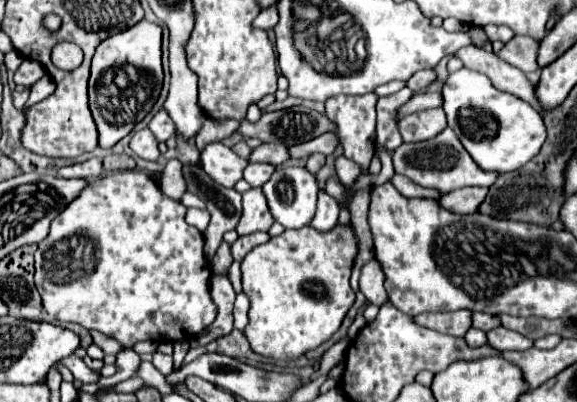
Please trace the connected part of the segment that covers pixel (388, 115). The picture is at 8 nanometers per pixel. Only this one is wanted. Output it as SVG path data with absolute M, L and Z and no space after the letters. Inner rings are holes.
M402 89L390 97L380 97L377 101L377 125L376 125L376 139L384 148L393 152L402 143L402 137L396 127L396 117L398 117L398 109L412 97L410 89Z

